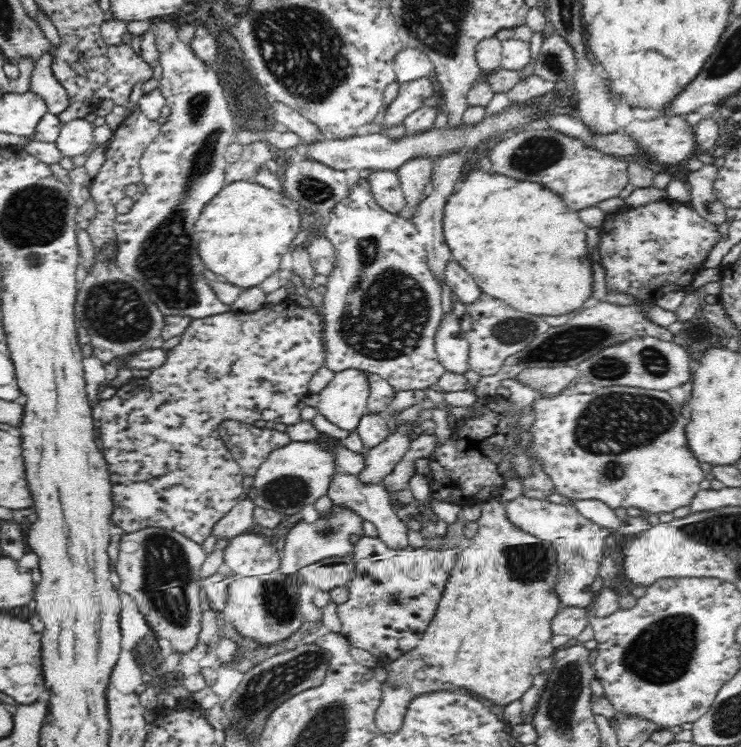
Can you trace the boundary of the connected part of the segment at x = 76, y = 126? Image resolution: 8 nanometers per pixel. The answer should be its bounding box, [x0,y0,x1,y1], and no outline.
[56,118,94,156]

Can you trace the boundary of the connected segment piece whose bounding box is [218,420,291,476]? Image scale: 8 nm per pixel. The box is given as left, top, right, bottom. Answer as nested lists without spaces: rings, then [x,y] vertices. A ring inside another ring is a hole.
[[[235,420],[220,423],[218,433],[246,476],[254,476],[270,452],[291,441],[285,432]]]

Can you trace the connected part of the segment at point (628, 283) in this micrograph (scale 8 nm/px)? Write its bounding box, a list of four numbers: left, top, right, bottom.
[598,199,722,304]

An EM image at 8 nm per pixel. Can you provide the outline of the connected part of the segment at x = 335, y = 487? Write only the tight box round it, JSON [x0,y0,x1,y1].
[327,470,410,549]

